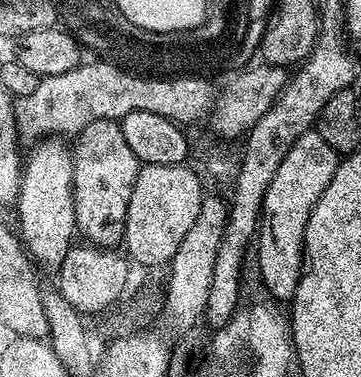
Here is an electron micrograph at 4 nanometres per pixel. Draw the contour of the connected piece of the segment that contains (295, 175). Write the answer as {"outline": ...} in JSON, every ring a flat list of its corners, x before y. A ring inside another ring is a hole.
{"outline":[[311,129,300,137,300,141,296,141,296,145,292,145,292,149,288,149,288,157,280,161,280,169,276,169,272,185,268,185,256,247,258,243,258,271,262,274,260,283,266,287,271,300,290,301,294,298,304,274,308,217,312,217,312,209,316,201,320,201,320,193,328,189,328,181,332,181,339,162,338,152,318,135,317,130]]}

